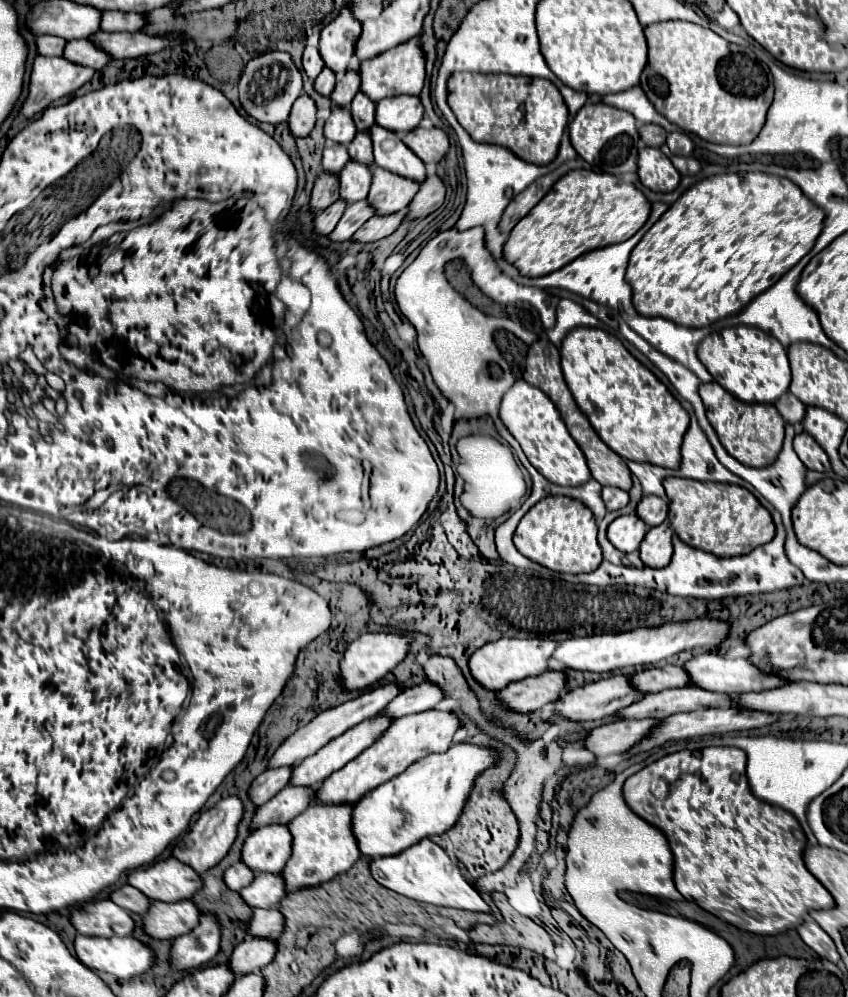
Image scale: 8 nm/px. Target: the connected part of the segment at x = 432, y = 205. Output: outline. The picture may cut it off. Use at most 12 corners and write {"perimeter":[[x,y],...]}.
{"perimeter":[[429,174],[415,194],[407,220],[425,218],[445,200],[445,184]]}

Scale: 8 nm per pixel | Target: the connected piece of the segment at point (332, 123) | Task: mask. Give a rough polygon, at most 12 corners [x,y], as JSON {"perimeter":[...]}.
{"perimeter":[[333,104],[325,138],[349,144],[357,128],[351,112]]}

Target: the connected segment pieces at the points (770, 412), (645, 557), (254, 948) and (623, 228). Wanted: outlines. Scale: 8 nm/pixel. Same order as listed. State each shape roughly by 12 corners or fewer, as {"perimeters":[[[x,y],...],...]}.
{"perimeters":[[[701,384],[707,418],[741,464],[769,466],[783,446],[773,404]],[[663,522],[641,542],[641,560],[663,568],[673,556],[673,530]],[[247,936],[229,960],[233,972],[259,972],[277,956],[273,938]],[[571,170],[511,230],[503,254],[545,276],[629,240],[649,200]]]}

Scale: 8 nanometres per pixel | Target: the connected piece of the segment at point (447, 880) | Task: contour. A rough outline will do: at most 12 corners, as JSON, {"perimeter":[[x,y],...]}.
{"perimeter":[[429,838],[373,860],[381,886],[417,902],[491,912]]}

